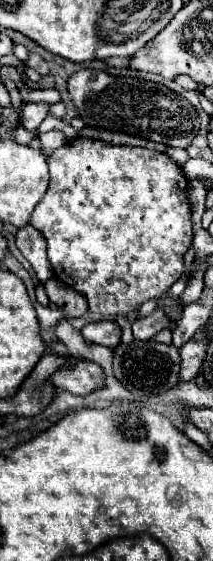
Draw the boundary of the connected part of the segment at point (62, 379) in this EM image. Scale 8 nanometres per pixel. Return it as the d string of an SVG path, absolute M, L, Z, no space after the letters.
M79 361L71 369L59 369L51 377L51 383L57 389L69 391L73 395L89 395L95 389L103 387L103 377L105 377L105 373L103 373L103 369L97 363Z

